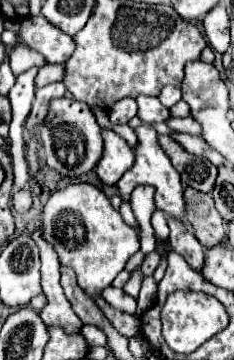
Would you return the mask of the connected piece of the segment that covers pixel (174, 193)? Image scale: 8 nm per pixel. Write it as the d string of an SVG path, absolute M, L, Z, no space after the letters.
M140 125L140 127L134 129L134 133L138 137L138 145L134 149L136 161L122 175L122 179L118 181L121 199L129 202L130 195L135 187L138 187L138 185L152 185L152 187L156 187L156 207L160 211L164 211L166 215L172 215L172 217L180 219L182 213L184 213L184 197L182 197L184 185L182 185L180 173L170 163L170 157L164 153L164 149L158 143L158 133L150 125Z

